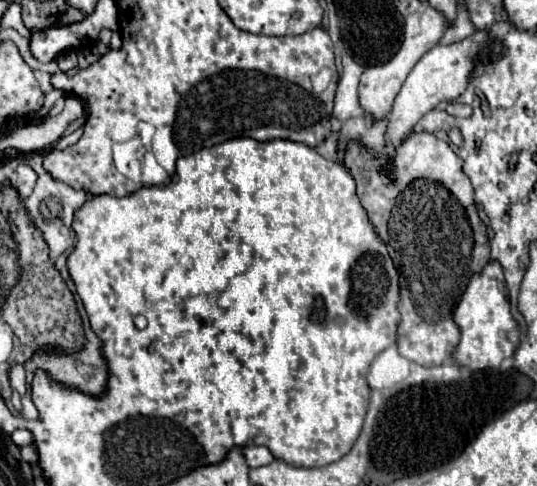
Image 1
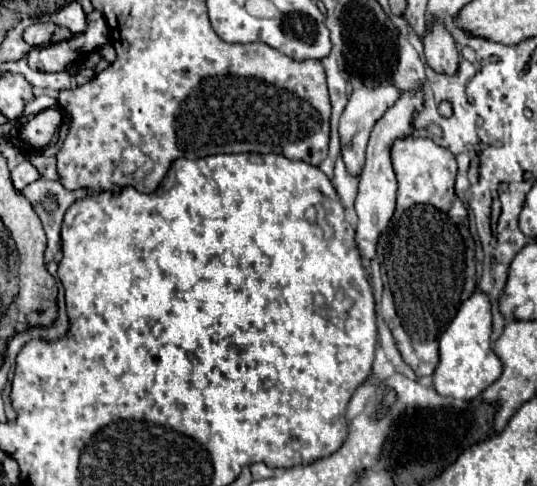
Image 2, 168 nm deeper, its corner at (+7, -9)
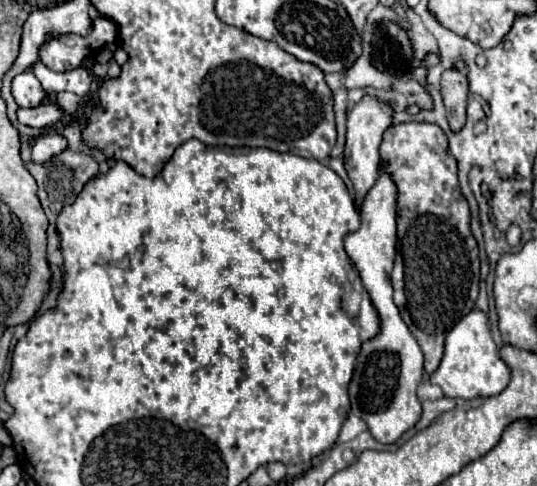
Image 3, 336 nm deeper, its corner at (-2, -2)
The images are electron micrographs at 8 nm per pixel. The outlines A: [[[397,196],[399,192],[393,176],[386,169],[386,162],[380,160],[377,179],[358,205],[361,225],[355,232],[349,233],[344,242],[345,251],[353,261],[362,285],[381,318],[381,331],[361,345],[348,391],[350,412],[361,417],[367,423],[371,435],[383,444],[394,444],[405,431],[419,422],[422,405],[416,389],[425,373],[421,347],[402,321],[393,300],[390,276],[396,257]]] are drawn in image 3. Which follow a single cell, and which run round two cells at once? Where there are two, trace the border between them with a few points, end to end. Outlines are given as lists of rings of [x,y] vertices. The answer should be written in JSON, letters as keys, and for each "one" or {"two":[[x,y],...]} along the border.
{"A":"one"}

